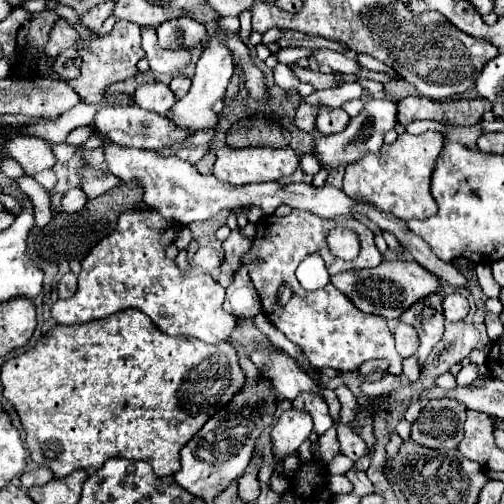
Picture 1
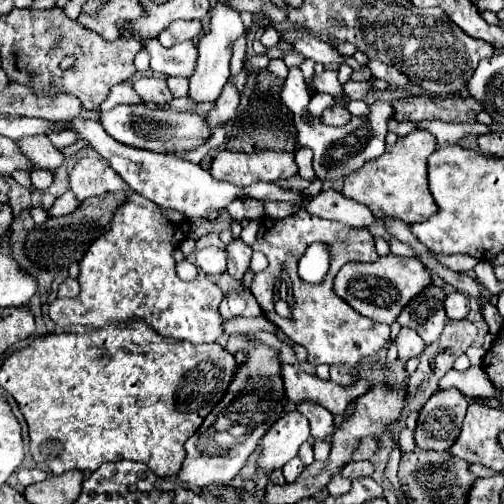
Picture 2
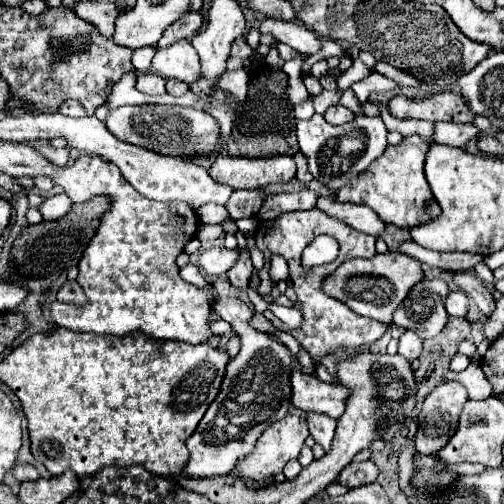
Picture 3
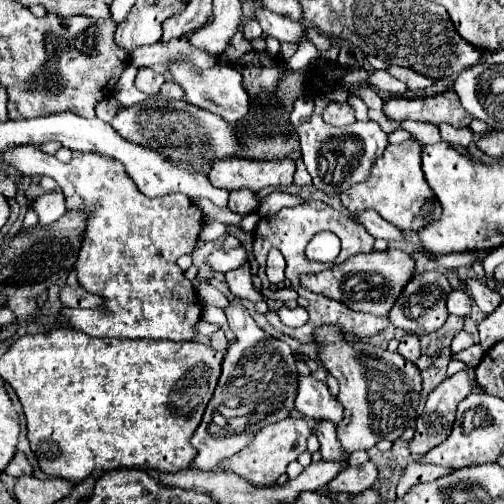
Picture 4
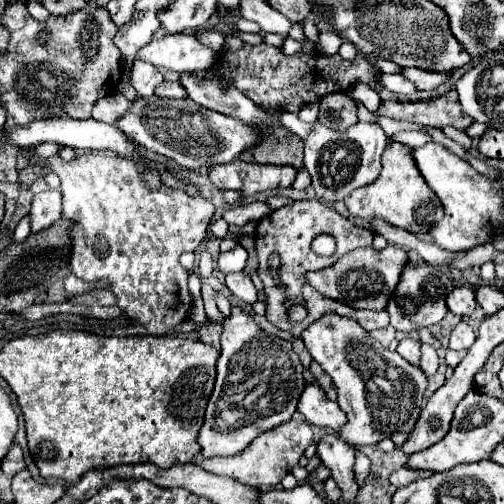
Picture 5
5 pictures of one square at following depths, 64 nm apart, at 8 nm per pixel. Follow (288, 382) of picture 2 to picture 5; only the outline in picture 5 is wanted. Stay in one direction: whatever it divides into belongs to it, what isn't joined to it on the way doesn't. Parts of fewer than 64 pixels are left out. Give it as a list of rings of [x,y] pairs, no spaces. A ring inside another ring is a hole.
[[[308,382],[300,400],[298,400],[298,412],[304,414],[304,418],[310,424],[338,430],[344,424],[344,412],[340,412],[340,406],[326,398],[326,392],[316,384]]]

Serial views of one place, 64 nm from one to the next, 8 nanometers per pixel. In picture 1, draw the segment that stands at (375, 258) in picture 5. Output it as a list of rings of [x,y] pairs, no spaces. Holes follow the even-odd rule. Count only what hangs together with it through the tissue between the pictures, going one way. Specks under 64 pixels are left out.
[[[382,262],[378,268],[372,270],[356,270],[356,272],[344,272],[340,276],[332,276],[330,280],[340,288],[360,310],[370,314],[380,314],[386,320],[398,320],[402,312],[406,312],[412,304],[418,300],[438,294],[442,290],[442,282],[438,276],[428,272],[418,262]]]

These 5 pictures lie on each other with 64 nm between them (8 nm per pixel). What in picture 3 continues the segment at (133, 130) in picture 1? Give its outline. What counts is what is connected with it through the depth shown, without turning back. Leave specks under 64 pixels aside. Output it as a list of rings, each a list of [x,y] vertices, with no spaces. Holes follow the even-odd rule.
[[[144,104],[144,106],[120,106],[114,108],[106,116],[106,128],[122,142],[148,148],[158,154],[168,156],[208,156],[216,150],[220,142],[220,130],[216,120],[196,108],[180,108],[180,106],[158,106],[158,104]]]

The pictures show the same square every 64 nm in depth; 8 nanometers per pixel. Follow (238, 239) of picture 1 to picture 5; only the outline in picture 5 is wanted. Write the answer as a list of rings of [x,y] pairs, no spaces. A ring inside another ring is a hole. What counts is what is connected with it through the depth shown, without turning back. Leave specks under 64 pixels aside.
[[[246,270],[226,274],[226,286],[228,286],[228,290],[230,290],[236,298],[240,298],[240,300],[244,300],[244,302],[254,304],[254,302],[258,300],[258,292],[256,292],[256,288],[254,288],[254,284],[252,284],[252,278],[248,276]]]

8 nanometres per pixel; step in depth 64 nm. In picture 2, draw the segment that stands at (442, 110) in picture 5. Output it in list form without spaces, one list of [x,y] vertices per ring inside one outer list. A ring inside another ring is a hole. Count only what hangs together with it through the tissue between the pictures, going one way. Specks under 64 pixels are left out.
[[[412,96],[404,100],[394,100],[394,120],[398,122],[420,122],[420,120],[442,120],[442,122],[476,122],[478,112],[484,110],[482,102],[474,98],[446,96]]]

